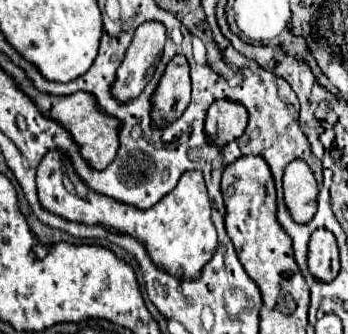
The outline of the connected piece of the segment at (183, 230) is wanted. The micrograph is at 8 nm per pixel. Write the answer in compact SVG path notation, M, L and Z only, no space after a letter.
M51 149L37 167L37 191L41 207L55 215L89 225L103 223L113 231L137 237L147 247L155 265L159 265L173 277L199 277L203 265L213 257L217 249L217 231L211 221L211 201L207 197L203 173L199 171L183 173L171 193L159 199L153 207L139 209L89 189L75 173L71 159L61 149Z

